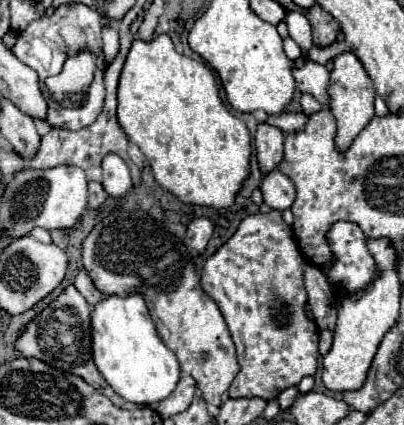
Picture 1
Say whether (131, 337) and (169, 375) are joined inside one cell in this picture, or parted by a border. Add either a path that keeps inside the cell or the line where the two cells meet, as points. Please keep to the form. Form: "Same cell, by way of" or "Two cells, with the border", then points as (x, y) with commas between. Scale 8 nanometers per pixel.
Same cell, by way of (168, 378)

